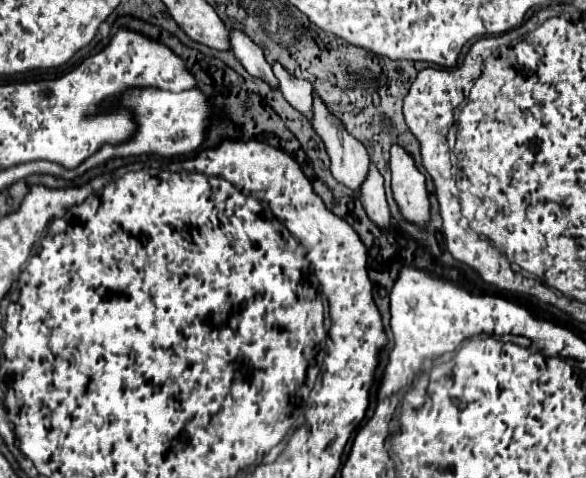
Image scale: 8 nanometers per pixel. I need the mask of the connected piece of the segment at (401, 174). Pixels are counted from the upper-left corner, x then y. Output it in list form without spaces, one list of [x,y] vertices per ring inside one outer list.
[[[391,145],[391,187],[393,197],[407,221],[425,225],[429,221],[429,199],[425,175],[417,169],[413,155],[401,145]]]

